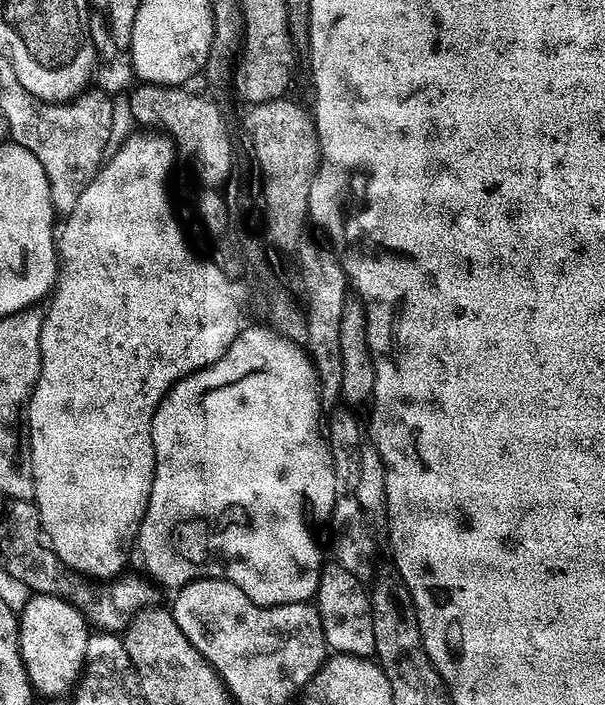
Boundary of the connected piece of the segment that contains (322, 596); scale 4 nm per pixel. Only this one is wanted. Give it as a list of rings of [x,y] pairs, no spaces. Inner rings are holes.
[[[325,563],[320,570],[320,581],[314,597],[314,607],[322,618],[324,640],[333,653],[365,658],[371,657],[375,653],[372,601],[365,581],[359,580],[338,563]]]

